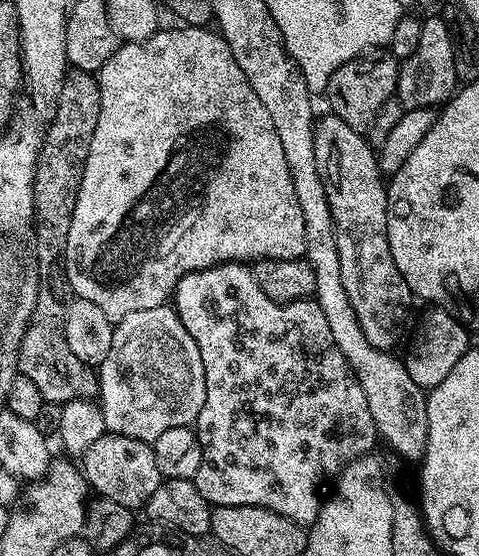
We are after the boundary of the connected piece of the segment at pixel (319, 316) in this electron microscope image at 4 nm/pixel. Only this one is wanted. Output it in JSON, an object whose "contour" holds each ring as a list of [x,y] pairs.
{"contour":[[[220,262],[218,266],[203,268],[183,276],[173,292],[171,302],[179,320],[183,320],[183,328],[187,328],[187,332],[191,332],[191,336],[199,344],[205,369],[207,396],[195,423],[197,439],[201,445],[201,463],[195,479],[199,492],[212,507],[258,506],[271,512],[279,512],[306,528],[312,526],[319,516],[323,501],[323,494],[317,491],[321,486],[321,478],[328,474],[340,474],[346,462],[370,453],[374,449],[373,445],[379,442],[377,425],[371,416],[371,408],[367,408],[367,396],[363,396],[363,388],[359,388],[355,372],[347,364],[343,352],[339,352],[339,344],[335,344],[335,336],[331,336],[331,327],[327,325],[327,316],[323,316],[323,308],[319,308],[316,300],[280,303],[263,296],[263,288],[255,284],[252,269],[239,262]]]}

